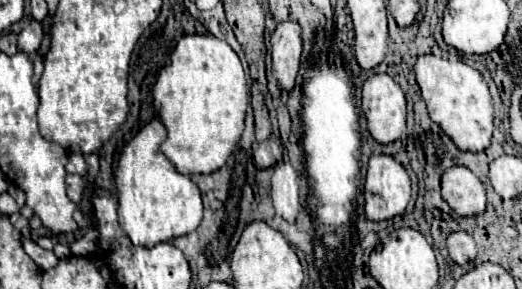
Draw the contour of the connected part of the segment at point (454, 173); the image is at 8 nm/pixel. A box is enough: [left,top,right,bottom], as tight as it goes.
[441,166,485,216]

